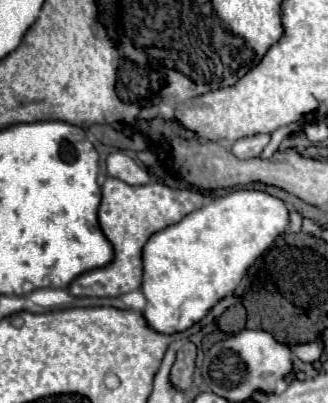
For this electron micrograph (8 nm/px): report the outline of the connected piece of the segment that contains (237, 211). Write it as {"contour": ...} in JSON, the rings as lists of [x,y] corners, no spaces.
{"contour":[[[233,190],[221,198],[211,200],[207,206],[187,214],[177,224],[155,232],[143,248],[143,286],[147,298],[143,310],[145,320],[157,332],[183,332],[197,324],[221,298],[235,292],[243,274],[253,262],[285,232],[289,224],[289,210],[283,200],[261,190]]]}

